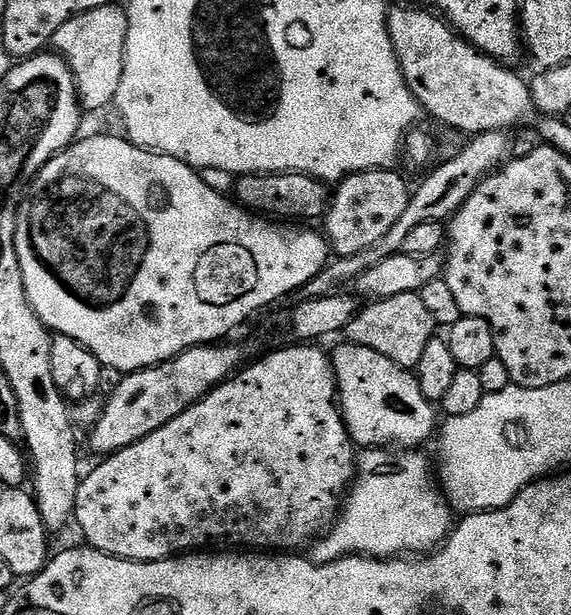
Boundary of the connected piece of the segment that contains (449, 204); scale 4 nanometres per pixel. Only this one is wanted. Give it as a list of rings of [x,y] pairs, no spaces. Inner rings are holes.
[[[505,131],[482,132],[478,136],[470,136],[459,156],[444,161],[442,165],[439,163],[433,169],[435,172],[419,188],[413,189],[404,214],[400,214],[400,222],[396,222],[396,226],[392,226],[392,230],[388,230],[388,234],[384,234],[384,238],[379,244],[375,244],[373,248],[343,255],[327,264],[319,276],[307,282],[304,289],[305,295],[310,298],[331,295],[335,290],[341,289],[338,288],[341,284],[346,284],[349,280],[350,283],[357,281],[358,276],[364,274],[364,270],[376,266],[376,262],[380,262],[385,256],[399,255],[404,246],[404,238],[408,238],[409,232],[415,226],[420,226],[424,222],[449,221],[450,217],[461,208],[464,201],[478,188],[478,185],[511,155],[511,153],[509,154],[510,140],[506,136],[509,135]]]

